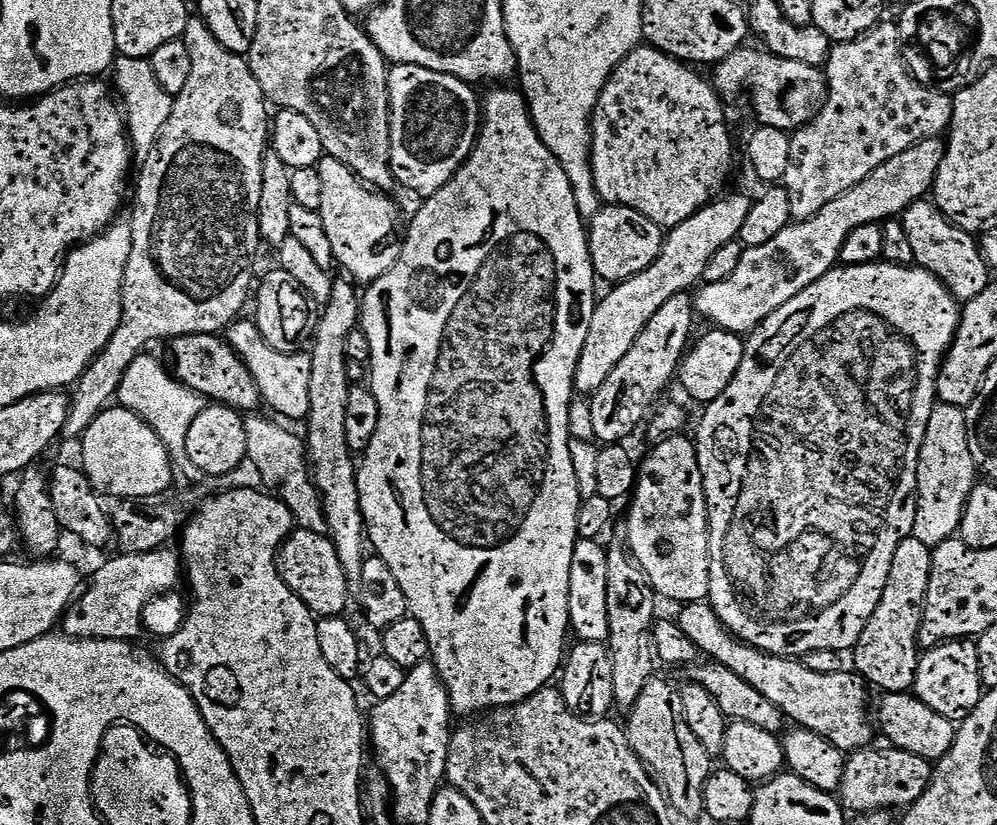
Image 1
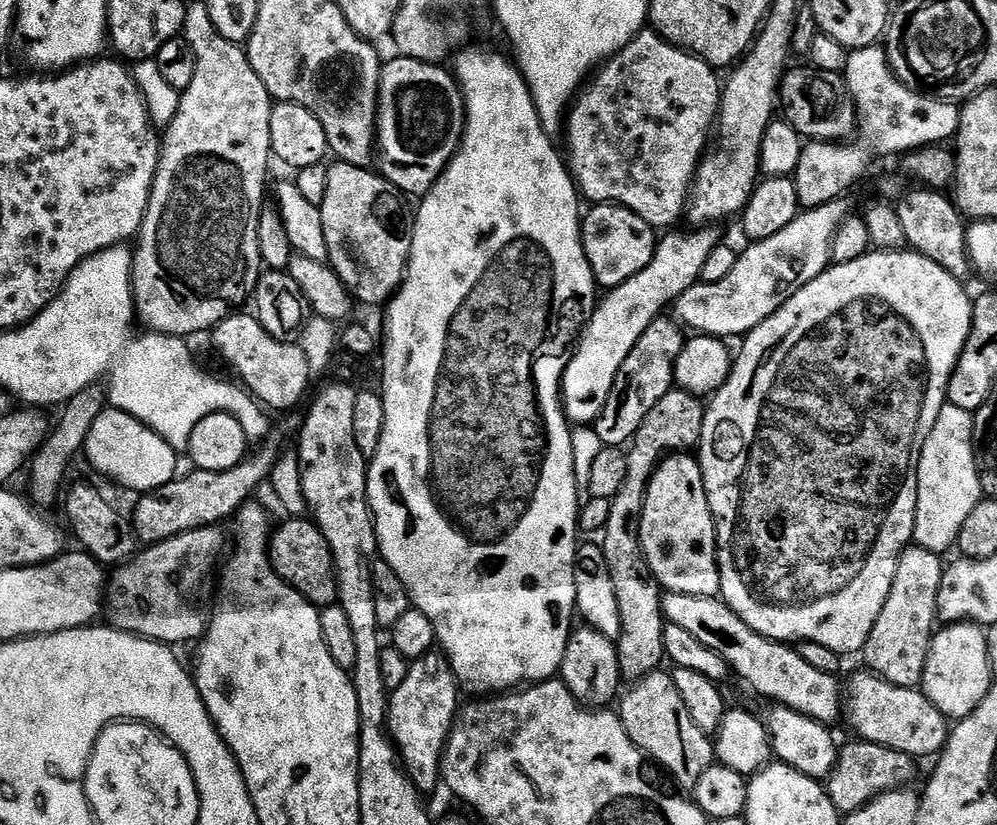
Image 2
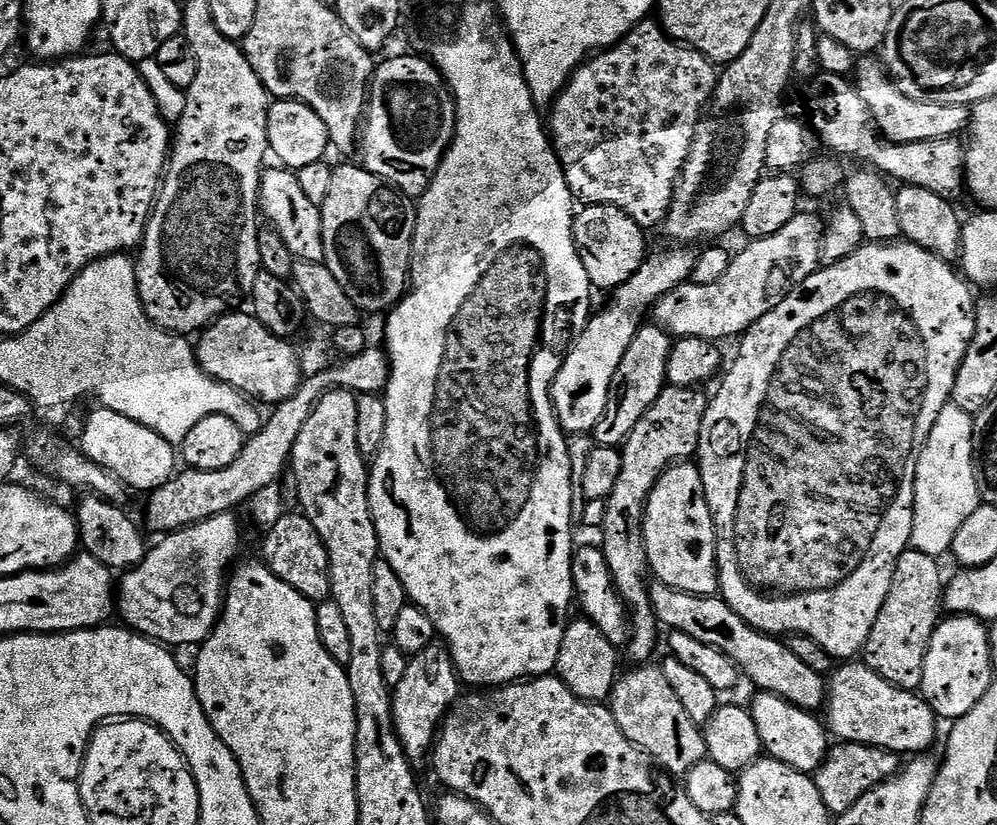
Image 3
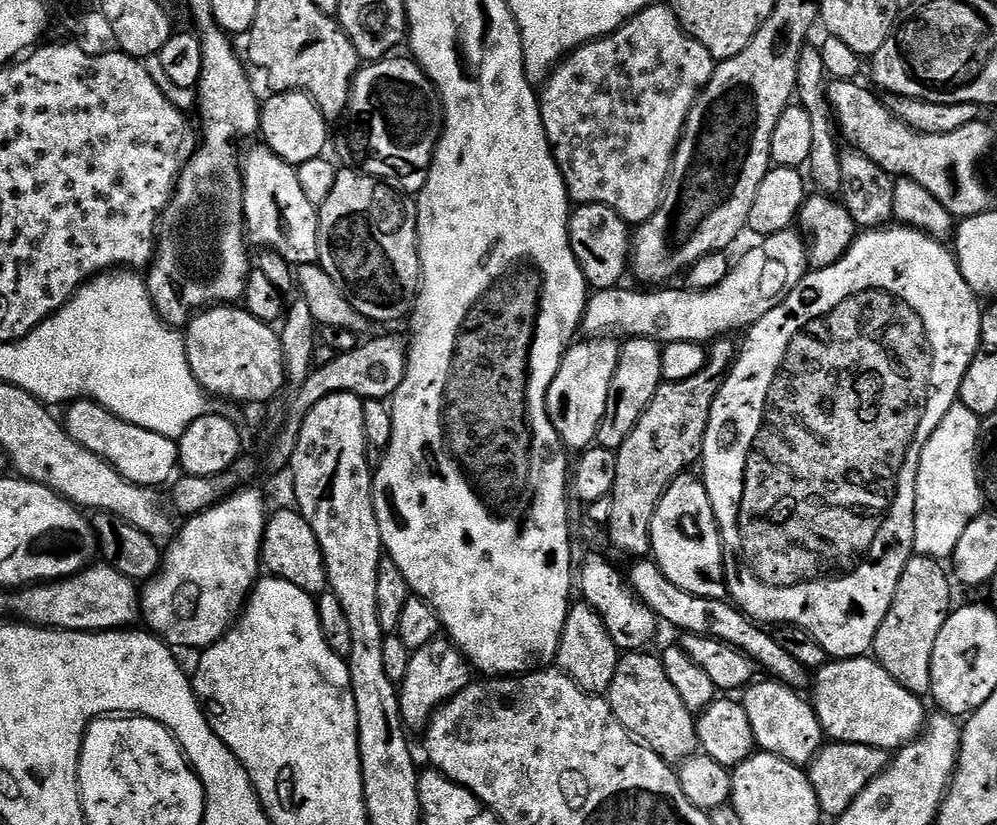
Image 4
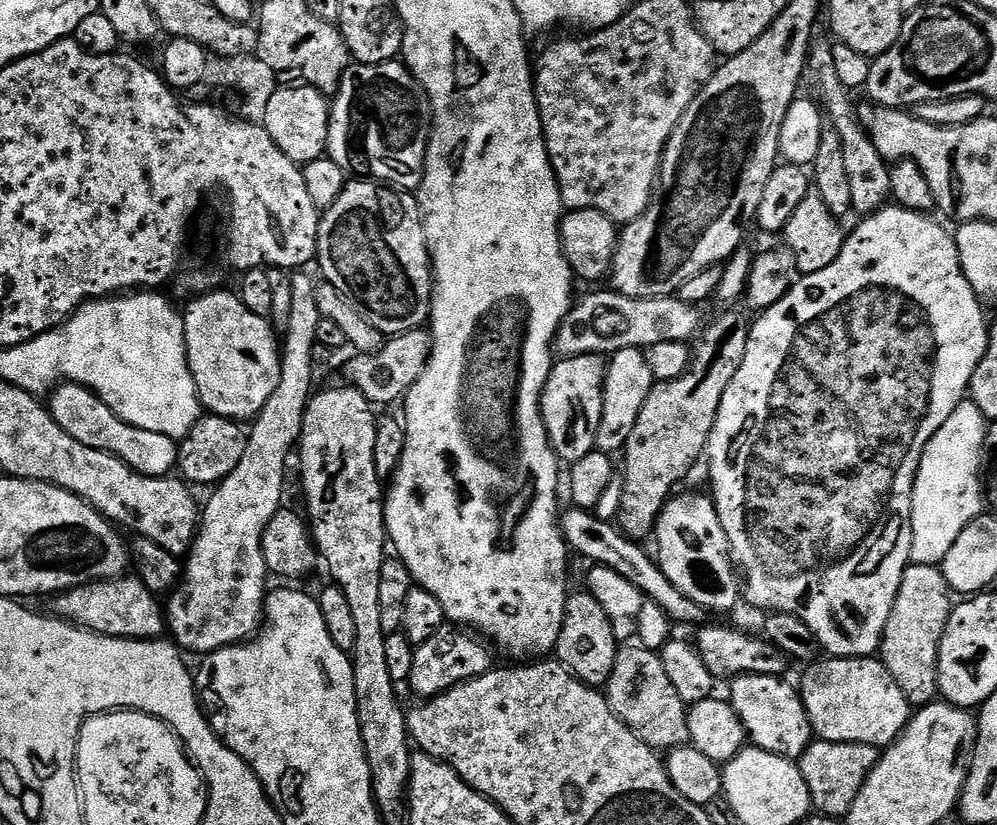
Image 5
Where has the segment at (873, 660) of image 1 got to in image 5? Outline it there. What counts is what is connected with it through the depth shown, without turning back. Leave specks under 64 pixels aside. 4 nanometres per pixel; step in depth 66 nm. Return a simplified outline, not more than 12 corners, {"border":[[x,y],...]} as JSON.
{"border":[[937,565],[902,574],[880,663],[909,705],[940,690],[954,607]]}

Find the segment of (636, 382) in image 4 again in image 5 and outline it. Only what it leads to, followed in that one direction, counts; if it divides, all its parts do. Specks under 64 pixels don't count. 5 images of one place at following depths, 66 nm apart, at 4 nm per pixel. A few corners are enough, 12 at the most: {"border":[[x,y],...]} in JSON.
{"border":[[641,349],[611,353],[596,448],[623,449],[653,383]]}

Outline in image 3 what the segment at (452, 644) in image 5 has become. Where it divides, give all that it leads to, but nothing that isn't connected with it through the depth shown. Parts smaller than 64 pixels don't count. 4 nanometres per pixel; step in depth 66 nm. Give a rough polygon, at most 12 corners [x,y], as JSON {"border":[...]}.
{"border":[[431,644],[392,692],[409,760],[433,751],[461,692],[452,655]]}

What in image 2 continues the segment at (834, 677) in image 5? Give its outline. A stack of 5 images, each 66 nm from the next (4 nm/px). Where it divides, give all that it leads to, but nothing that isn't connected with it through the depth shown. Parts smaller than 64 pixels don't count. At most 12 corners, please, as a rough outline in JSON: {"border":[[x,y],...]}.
{"border":[[863,674],[846,688],[859,739],[943,752],[949,721],[923,691]]}

